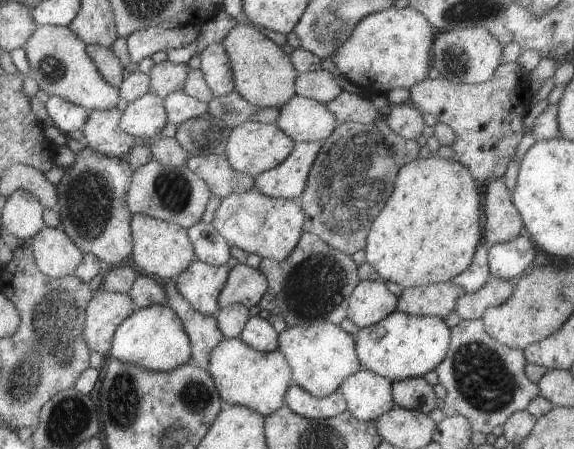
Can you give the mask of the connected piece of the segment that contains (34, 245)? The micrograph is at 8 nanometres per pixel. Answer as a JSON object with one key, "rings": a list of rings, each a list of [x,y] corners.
{"rings":[[[44,225],[26,245],[32,251],[37,269],[50,278],[72,275],[83,257],[61,226]]]}

